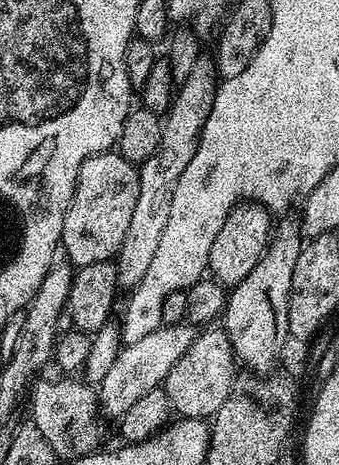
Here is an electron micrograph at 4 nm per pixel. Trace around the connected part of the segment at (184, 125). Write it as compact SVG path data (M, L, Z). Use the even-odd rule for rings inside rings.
M200 57L196 65L192 65L192 73L188 73L184 85L176 89L170 100L170 107L162 119L160 145L156 153L152 153L152 157L145 159L138 167L140 197L136 197L132 222L128 225L128 233L124 233L124 245L120 245L116 256L119 288L132 289L140 285L144 273L148 273L152 265L152 257L156 257L160 237L164 237L164 228L168 226L168 212L172 209L176 181L180 181L184 169L188 169L188 161L192 161L200 145L204 121L208 121L208 113L212 113L212 101L216 101L219 82L218 68L214 66L213 58Z

